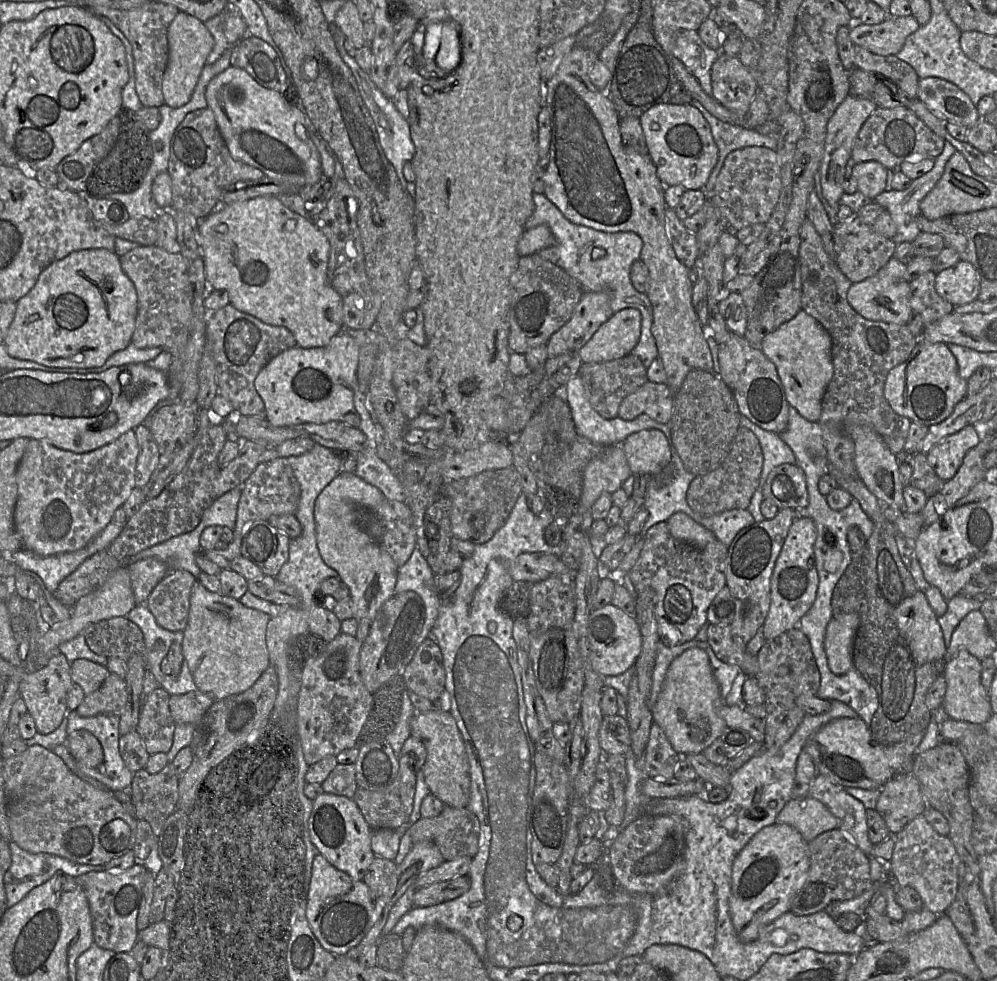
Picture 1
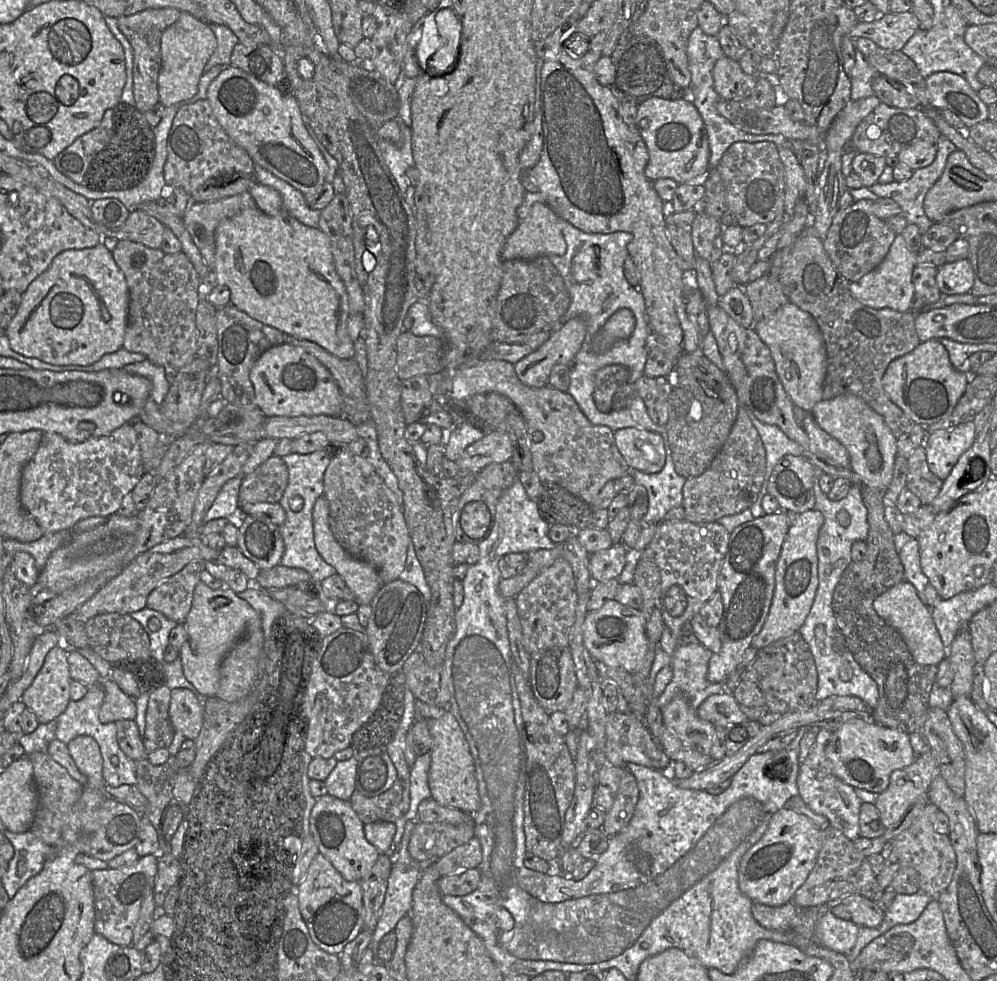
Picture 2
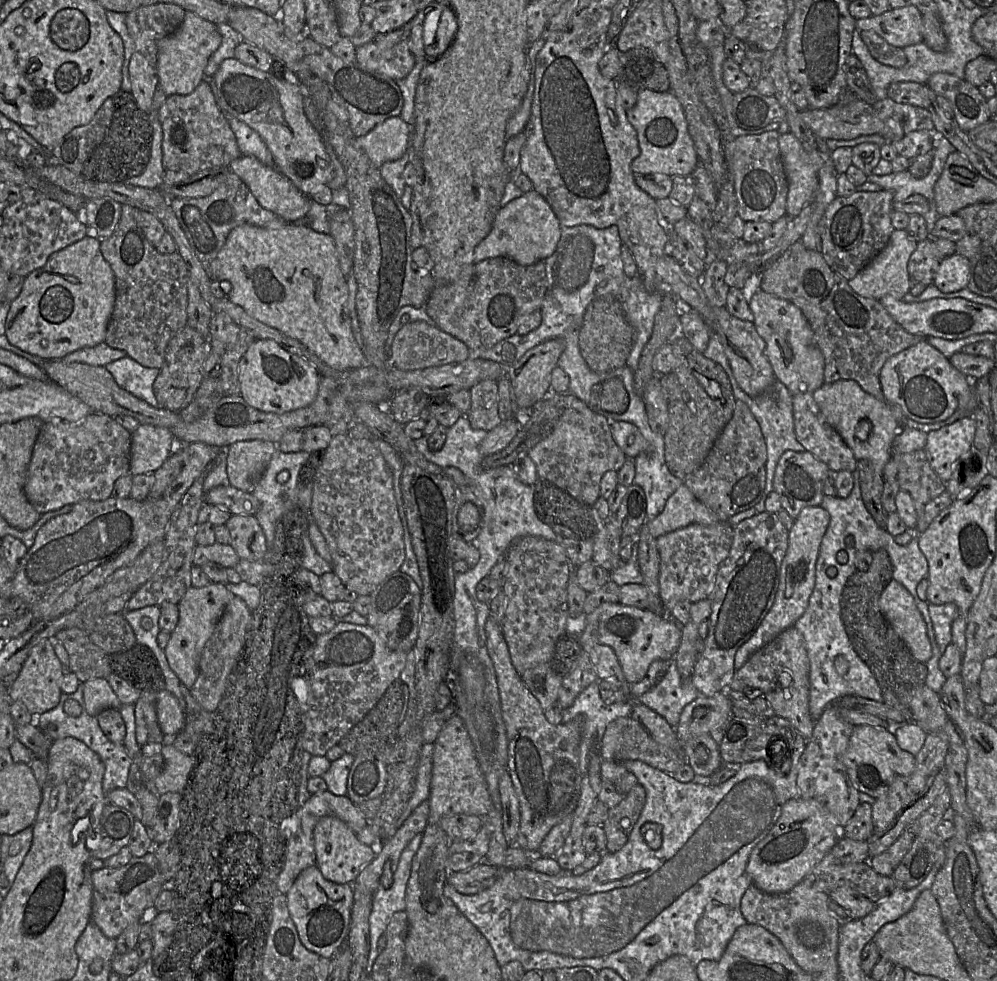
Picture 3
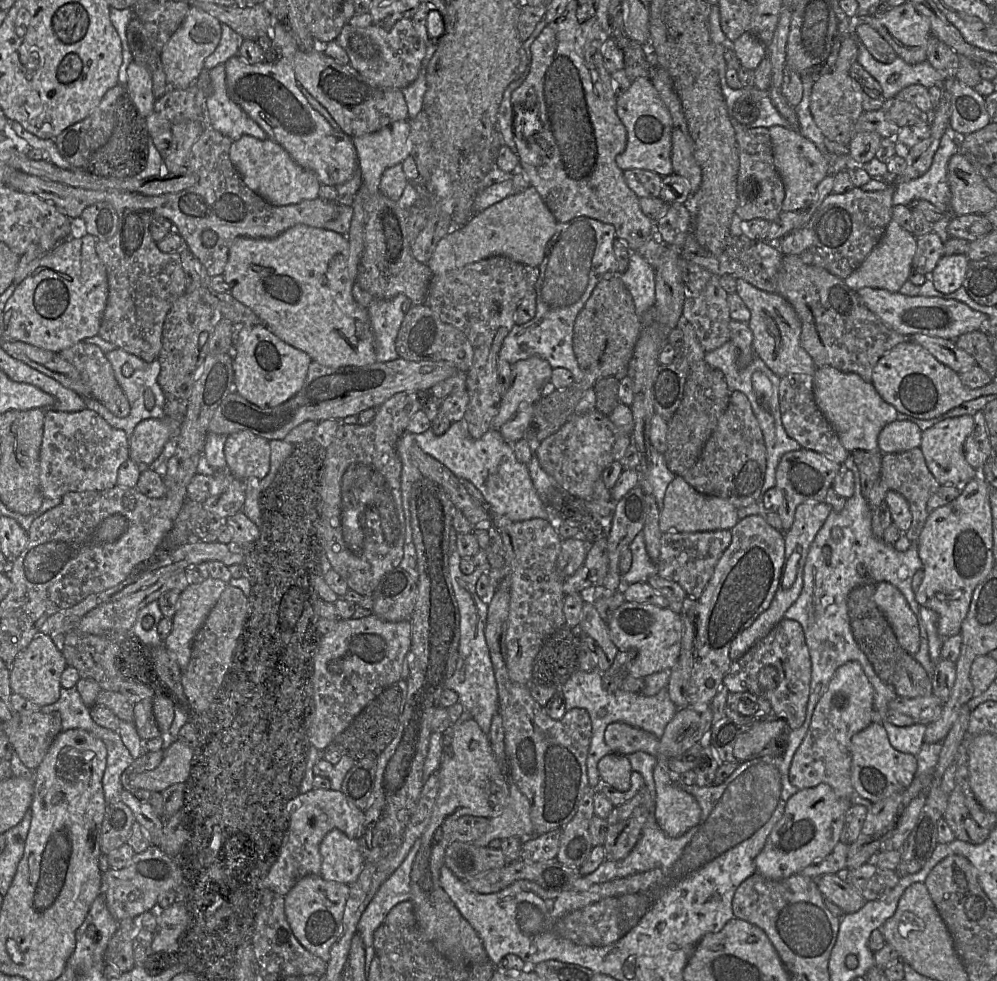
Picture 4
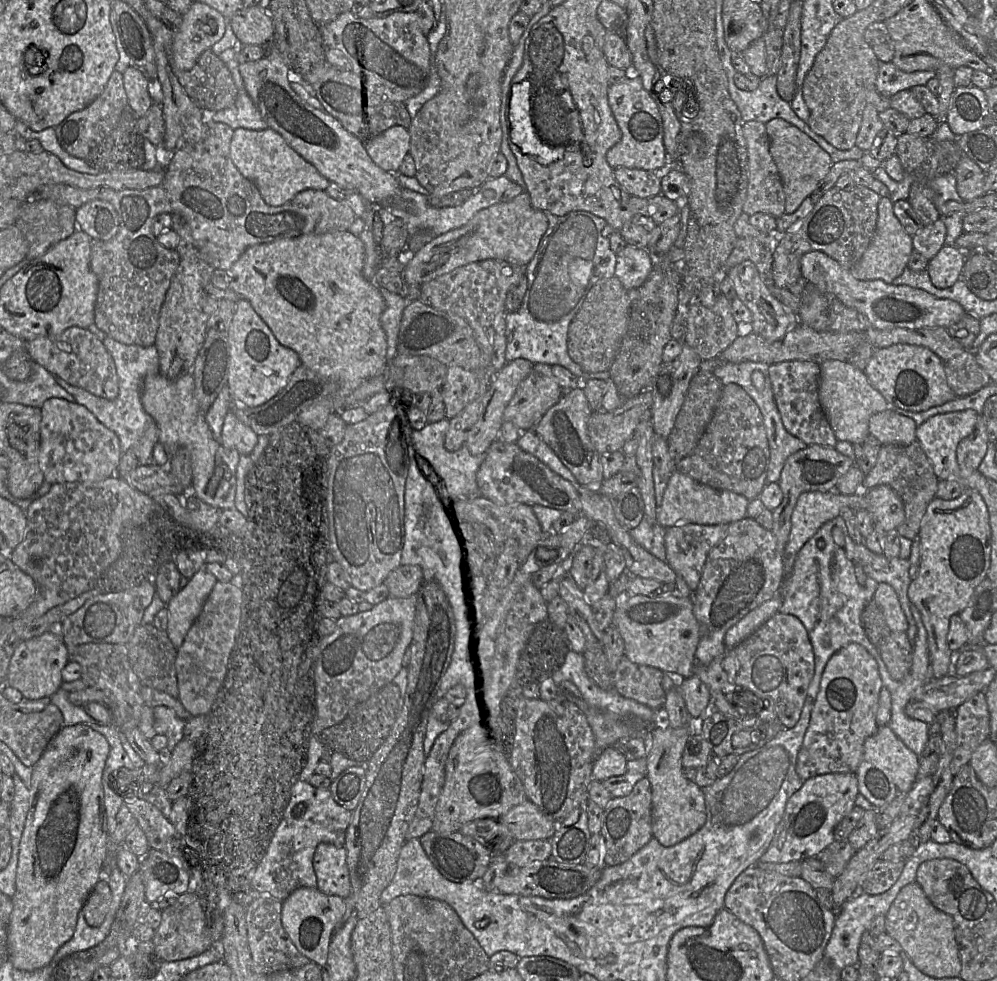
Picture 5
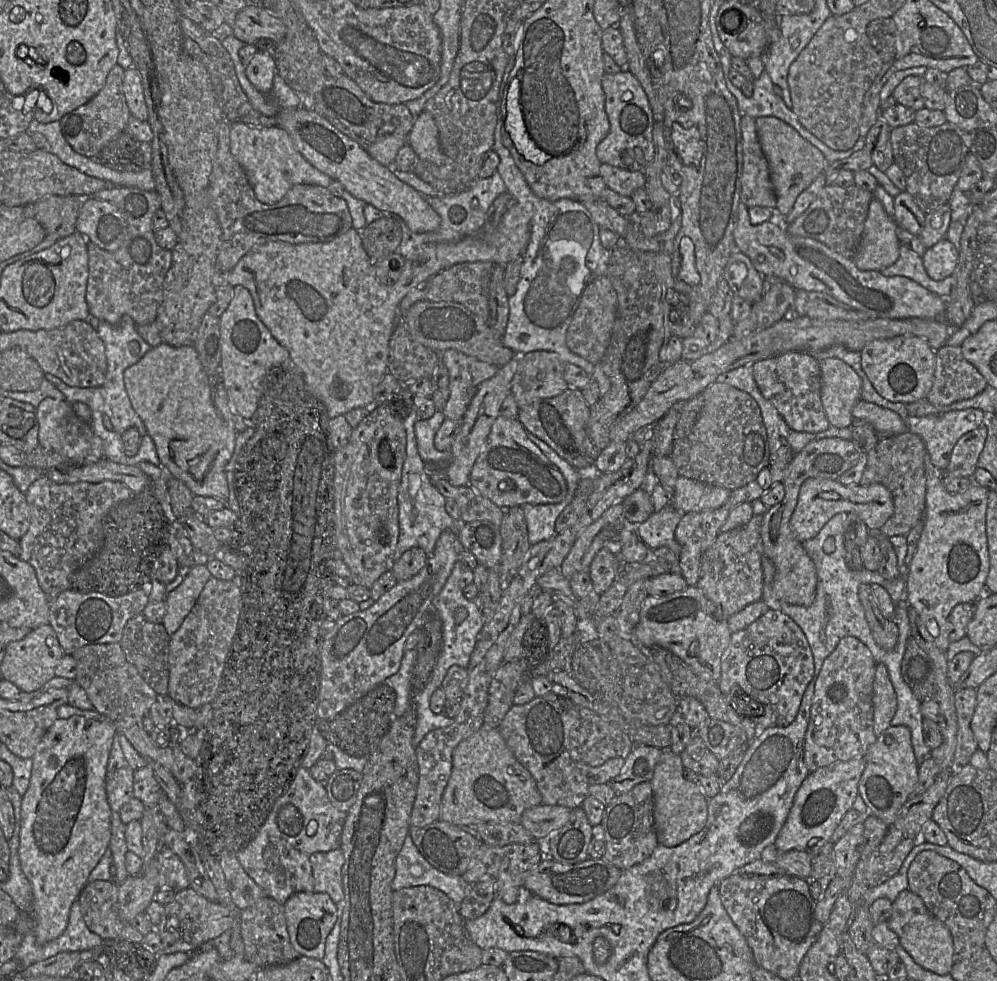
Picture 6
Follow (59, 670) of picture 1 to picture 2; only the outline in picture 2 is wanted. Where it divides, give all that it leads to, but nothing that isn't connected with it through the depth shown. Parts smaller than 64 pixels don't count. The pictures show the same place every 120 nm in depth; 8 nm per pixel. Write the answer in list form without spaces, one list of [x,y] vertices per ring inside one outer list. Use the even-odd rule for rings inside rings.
[[[61,644],[49,651],[39,673],[20,699],[41,724],[56,720],[71,700],[72,678],[65,648]]]

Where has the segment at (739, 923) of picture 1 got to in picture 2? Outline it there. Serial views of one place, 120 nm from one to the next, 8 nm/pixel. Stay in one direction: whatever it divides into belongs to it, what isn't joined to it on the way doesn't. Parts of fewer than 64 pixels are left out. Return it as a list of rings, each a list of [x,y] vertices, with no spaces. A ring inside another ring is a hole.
[[[789,808],[777,811],[761,839],[742,856],[738,868],[740,890],[752,902],[781,906],[792,901],[814,868],[822,847],[823,830],[805,815]]]

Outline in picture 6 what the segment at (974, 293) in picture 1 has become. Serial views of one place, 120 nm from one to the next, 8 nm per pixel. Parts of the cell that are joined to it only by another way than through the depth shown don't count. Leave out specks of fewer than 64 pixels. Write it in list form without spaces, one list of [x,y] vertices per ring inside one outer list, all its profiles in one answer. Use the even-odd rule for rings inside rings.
[[[945,237],[927,248],[921,258],[927,275],[934,281],[941,281],[953,275],[958,264],[959,252]]]

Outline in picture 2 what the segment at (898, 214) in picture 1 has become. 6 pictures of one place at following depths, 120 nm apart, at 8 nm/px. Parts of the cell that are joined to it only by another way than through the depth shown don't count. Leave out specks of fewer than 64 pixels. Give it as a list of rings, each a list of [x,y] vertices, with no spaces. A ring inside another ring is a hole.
[[[941,137],[937,143],[937,155],[929,166],[914,170],[910,179],[888,184],[877,182],[869,189],[878,198],[893,199],[902,209],[908,224],[915,224],[923,235],[933,224],[924,212],[924,199],[927,192],[942,176],[949,155],[957,147],[947,138]]]

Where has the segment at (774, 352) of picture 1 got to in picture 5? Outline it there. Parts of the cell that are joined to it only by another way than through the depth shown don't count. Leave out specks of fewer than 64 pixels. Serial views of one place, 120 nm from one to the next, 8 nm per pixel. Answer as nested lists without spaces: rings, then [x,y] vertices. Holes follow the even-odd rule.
[[[744,261],[726,271],[723,276],[731,281],[736,297],[750,310],[752,322],[749,330],[751,332],[768,342],[774,342],[781,340],[789,330],[799,324],[798,315],[786,309],[771,295],[752,262]]]

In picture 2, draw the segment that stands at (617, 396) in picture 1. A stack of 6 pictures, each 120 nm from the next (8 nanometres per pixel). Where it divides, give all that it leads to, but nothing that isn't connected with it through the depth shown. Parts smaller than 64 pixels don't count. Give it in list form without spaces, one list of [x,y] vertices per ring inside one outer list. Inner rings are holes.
[[[607,365],[595,374],[595,389],[593,399],[601,412],[612,411],[612,398],[619,387],[627,383],[630,376],[628,368],[624,365]]]

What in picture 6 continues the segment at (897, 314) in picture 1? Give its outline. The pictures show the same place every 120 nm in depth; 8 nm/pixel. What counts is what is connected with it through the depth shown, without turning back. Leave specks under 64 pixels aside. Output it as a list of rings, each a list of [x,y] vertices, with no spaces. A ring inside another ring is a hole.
[[[873,198],[869,205],[861,243],[853,258],[859,270],[880,272],[897,261],[900,248],[897,227],[882,203]]]

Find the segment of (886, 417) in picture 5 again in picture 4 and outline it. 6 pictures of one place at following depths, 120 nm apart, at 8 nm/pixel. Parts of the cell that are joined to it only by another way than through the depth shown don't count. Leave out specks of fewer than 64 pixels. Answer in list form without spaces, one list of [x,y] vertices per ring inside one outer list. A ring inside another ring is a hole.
[[[895,420],[878,435],[878,448],[883,453],[908,451],[921,445],[922,430],[913,422]]]

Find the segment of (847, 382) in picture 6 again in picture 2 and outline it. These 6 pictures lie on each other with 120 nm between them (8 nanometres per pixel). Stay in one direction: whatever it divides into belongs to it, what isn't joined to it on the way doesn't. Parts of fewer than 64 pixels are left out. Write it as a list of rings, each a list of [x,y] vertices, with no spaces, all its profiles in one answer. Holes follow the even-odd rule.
[[[843,394],[830,400],[822,399],[814,406],[812,415],[825,432],[846,448],[850,468],[861,485],[885,492],[893,478],[897,439],[884,419],[861,398],[852,394]]]

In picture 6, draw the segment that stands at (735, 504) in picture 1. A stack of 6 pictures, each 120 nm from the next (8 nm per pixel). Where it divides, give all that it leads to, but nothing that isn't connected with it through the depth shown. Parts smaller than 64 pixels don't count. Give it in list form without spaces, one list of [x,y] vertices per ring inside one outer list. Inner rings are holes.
[[[715,381],[703,390],[702,396],[703,406],[691,432],[682,439],[674,440],[673,449],[670,457],[678,471],[679,476],[684,476],[686,478],[690,478],[702,483],[722,487],[730,491],[733,491],[755,480],[759,472],[762,469],[767,468],[769,465],[769,442],[767,439],[767,433],[764,423],[762,421],[760,408],[757,402],[748,393],[743,392],[726,383],[720,383]]]

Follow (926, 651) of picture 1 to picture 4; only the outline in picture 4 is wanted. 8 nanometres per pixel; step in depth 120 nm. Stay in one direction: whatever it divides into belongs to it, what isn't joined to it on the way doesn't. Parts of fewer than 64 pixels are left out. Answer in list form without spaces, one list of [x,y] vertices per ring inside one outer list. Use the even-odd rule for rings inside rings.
[[[880,582],[876,599],[897,630],[902,645],[915,655],[920,647],[920,626],[903,593],[889,582]]]

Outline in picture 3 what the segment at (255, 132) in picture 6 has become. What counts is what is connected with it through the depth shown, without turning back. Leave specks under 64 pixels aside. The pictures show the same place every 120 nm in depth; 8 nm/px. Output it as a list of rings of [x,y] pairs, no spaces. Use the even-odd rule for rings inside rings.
[[[242,155],[230,164],[230,169],[249,187],[262,207],[277,214],[287,222],[303,219],[311,205],[310,196],[301,192],[278,169],[269,167],[253,156]]]

